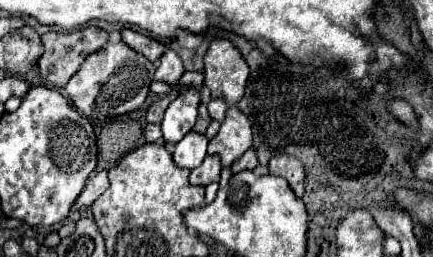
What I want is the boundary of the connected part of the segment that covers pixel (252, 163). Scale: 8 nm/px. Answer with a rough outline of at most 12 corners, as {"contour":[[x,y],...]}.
{"contour":[[249,148],[231,166],[233,174],[253,170],[259,164],[257,154]]}

